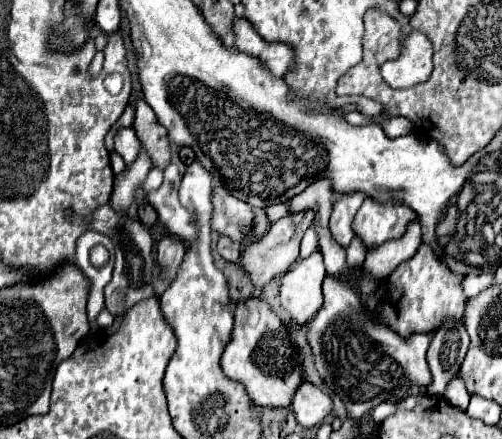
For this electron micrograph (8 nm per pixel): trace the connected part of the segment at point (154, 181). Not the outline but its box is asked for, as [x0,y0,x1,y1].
[143,168,163,192]

